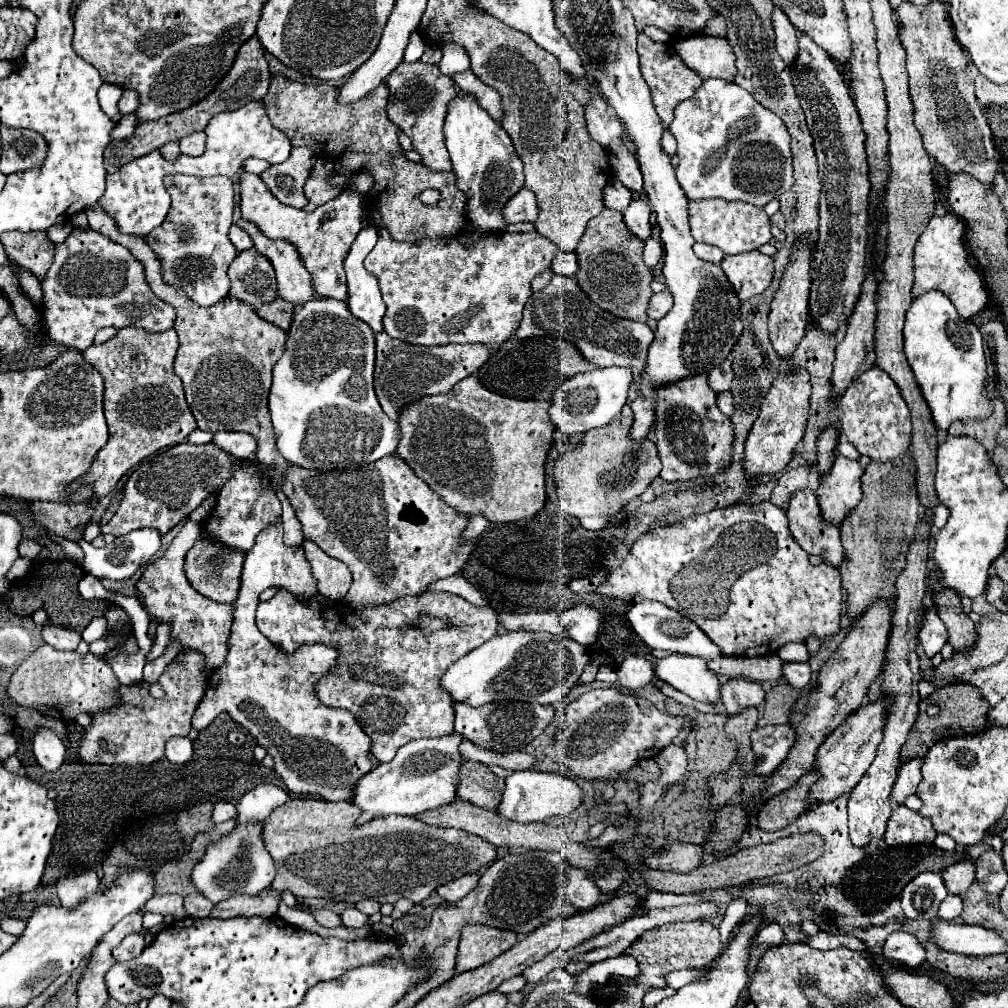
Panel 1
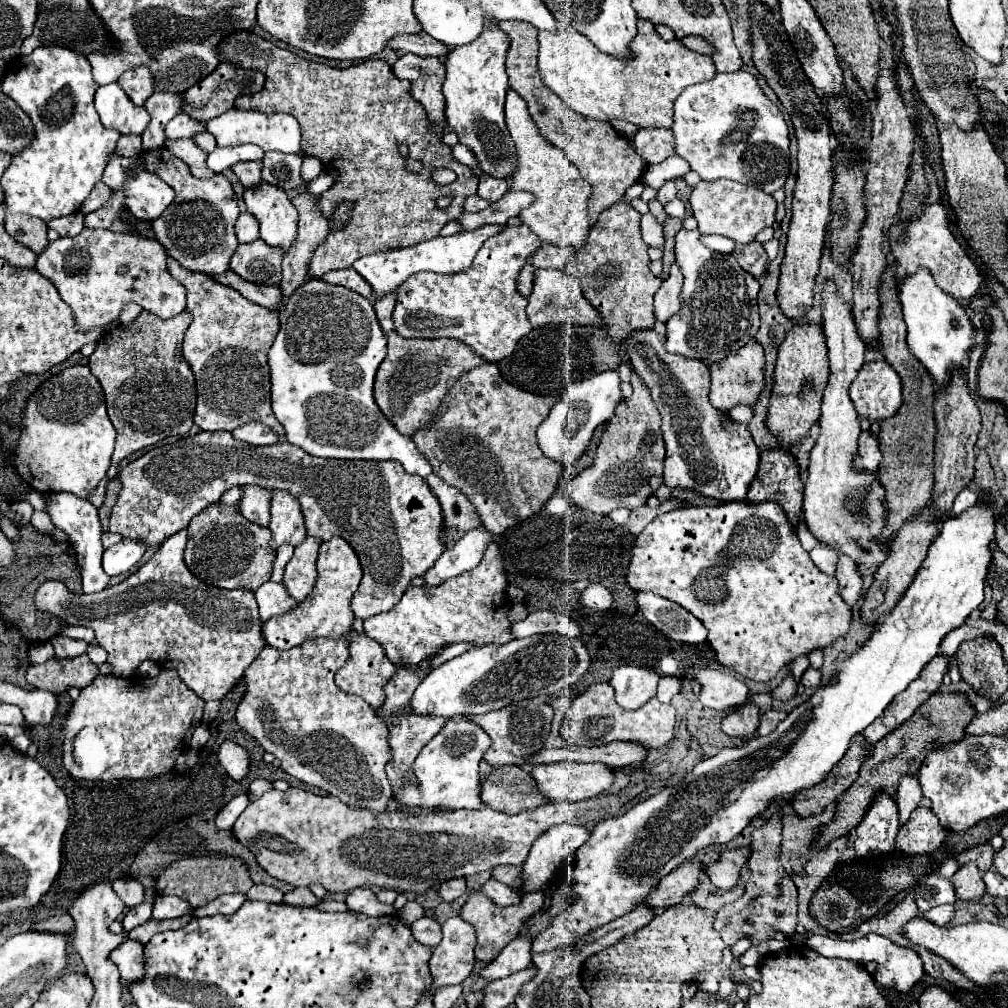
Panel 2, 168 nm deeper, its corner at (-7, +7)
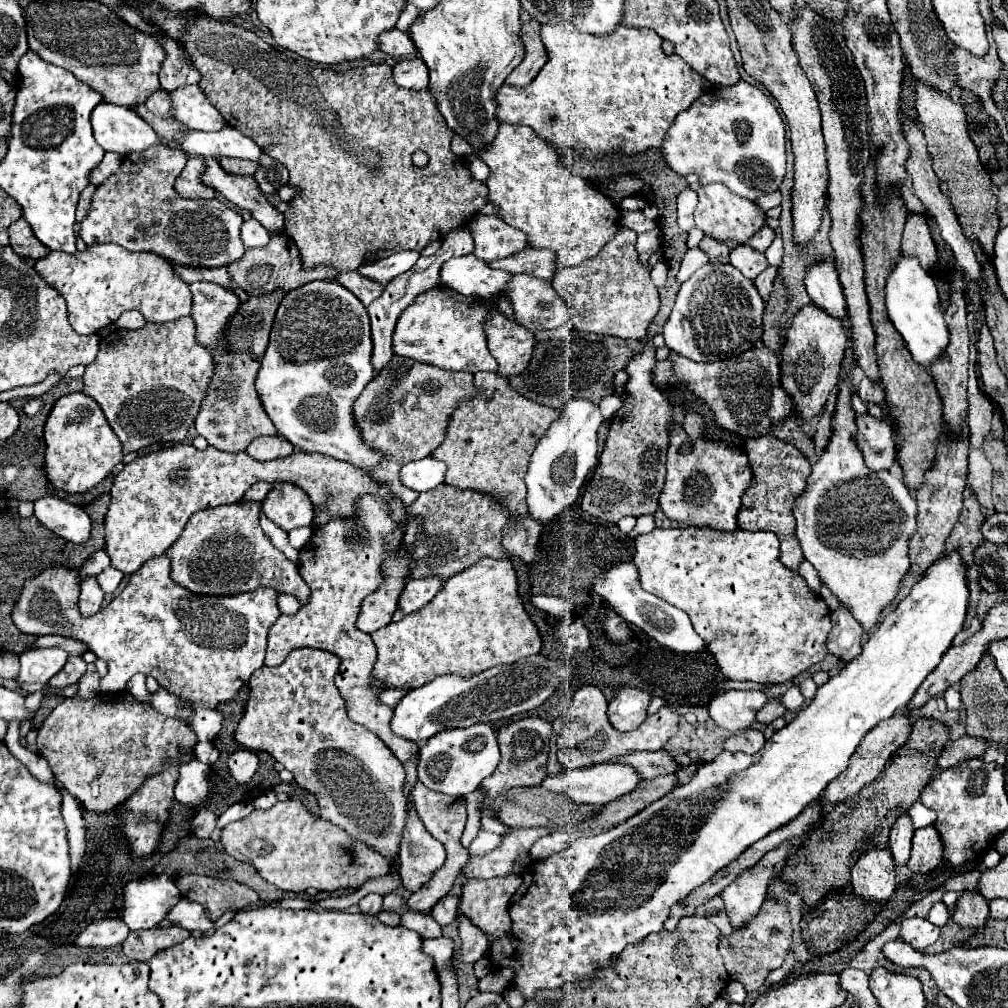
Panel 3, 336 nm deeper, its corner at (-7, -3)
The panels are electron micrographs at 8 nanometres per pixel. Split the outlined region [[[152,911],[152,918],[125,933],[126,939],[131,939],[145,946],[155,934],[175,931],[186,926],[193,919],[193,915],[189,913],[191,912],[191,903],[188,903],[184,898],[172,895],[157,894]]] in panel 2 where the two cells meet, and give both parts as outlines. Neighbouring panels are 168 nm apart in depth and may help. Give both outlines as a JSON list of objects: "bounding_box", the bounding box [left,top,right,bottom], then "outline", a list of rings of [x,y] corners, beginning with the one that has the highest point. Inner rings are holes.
[{"bounding_box":[152,894,191,919],"outline":[[[157,894],[152,911],[152,918],[155,919],[176,918],[190,914],[191,903],[188,903],[184,898]]]},{"bounding_box":[125,914,193,946],"outline":[[[191,914],[168,919],[150,918],[141,924],[141,926],[135,926],[130,932],[125,933],[125,938],[139,942],[145,946],[148,940],[151,940],[155,934],[175,931],[178,928],[186,926],[191,919],[193,919],[193,915]]]}]

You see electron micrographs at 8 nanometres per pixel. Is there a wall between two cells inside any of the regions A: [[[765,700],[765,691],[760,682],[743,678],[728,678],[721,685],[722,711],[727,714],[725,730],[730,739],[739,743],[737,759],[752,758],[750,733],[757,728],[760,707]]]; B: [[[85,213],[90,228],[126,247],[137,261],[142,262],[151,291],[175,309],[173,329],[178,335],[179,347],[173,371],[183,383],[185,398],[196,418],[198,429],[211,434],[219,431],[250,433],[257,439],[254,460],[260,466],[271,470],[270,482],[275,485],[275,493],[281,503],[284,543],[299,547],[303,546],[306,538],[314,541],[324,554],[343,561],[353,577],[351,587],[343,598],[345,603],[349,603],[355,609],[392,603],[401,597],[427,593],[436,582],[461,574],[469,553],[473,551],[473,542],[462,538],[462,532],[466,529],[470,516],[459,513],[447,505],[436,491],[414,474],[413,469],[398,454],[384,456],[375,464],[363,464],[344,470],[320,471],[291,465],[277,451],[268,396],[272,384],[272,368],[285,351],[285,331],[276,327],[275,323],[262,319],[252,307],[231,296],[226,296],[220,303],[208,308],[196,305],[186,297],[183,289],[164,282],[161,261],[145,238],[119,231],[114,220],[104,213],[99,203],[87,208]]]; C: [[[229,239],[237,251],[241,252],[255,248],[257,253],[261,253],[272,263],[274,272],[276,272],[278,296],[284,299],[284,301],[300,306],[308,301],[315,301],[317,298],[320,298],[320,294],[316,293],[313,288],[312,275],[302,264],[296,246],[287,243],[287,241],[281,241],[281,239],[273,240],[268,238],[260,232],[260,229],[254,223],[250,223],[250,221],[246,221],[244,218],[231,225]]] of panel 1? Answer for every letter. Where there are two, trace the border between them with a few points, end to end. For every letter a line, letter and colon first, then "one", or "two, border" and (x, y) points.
A: two, border (759, 708), (751, 705), (728, 717)
B: two, border (291, 465), (283, 476), (282, 491), (295, 511), (304, 537)
C: two, border (235, 224), (249, 235), (255, 247)

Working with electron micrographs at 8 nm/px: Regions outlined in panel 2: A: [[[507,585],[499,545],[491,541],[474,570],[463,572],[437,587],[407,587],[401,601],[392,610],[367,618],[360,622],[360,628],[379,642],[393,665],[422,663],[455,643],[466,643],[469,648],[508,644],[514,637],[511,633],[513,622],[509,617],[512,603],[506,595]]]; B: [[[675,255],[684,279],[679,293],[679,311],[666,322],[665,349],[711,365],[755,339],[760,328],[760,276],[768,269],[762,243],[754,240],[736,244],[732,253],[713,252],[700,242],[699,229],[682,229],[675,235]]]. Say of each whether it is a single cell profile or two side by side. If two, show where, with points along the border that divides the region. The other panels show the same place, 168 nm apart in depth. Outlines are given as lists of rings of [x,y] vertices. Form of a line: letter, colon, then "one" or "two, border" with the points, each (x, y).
A: one
B: two, border (732, 252), (736, 261), (759, 280)

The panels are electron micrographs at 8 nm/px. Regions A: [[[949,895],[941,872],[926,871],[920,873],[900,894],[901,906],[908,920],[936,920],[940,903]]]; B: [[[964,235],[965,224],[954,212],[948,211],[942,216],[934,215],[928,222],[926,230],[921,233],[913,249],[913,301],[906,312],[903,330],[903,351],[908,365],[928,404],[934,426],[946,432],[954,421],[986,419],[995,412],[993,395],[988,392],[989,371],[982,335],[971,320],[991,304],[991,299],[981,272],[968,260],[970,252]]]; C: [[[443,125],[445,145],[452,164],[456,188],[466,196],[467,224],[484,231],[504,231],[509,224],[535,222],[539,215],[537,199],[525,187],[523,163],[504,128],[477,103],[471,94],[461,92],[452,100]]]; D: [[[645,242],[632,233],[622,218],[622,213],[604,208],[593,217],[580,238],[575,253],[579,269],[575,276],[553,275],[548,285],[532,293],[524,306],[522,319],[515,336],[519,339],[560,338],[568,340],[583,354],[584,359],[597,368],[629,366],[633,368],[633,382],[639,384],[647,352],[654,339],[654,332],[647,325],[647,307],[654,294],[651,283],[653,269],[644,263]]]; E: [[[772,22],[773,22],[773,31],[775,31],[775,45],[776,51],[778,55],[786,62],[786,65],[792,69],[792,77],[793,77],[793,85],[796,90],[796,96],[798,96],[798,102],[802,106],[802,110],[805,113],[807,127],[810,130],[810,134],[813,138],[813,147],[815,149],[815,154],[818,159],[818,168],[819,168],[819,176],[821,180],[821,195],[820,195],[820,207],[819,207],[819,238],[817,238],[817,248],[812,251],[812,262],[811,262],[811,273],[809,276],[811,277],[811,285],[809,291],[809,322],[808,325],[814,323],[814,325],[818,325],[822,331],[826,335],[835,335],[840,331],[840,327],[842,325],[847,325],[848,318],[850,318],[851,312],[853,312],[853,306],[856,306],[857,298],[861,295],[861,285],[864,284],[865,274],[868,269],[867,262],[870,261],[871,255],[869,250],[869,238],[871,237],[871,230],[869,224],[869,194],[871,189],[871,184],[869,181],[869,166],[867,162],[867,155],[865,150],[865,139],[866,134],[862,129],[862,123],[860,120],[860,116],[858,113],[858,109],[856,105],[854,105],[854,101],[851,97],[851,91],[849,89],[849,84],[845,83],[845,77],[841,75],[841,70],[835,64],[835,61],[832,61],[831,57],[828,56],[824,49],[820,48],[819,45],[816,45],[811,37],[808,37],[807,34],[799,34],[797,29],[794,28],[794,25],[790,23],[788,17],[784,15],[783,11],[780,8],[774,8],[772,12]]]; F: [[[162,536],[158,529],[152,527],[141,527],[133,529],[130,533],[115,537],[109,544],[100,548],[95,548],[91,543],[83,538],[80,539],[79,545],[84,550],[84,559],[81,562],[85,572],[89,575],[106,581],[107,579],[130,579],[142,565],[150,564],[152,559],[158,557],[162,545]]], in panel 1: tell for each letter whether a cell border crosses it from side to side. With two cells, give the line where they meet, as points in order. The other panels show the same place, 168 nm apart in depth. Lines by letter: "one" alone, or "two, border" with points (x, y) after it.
A: one
B: two, border (913, 298), (932, 289), (938, 289), (949, 299), (961, 316), (970, 318)
C: two, border (524, 186), (503, 206), (503, 217), (508, 224)
D: two, border (575, 276), (581, 289), (601, 308), (623, 318), (646, 323)
E: two, border (798, 33), (796, 35), (798, 52), (792, 68)
F: one

